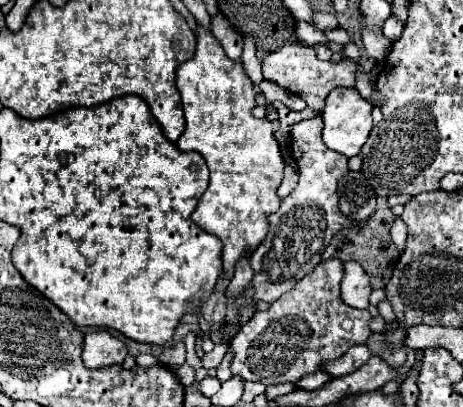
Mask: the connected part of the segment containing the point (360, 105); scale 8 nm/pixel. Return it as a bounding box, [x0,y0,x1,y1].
[321,88,373,158]

